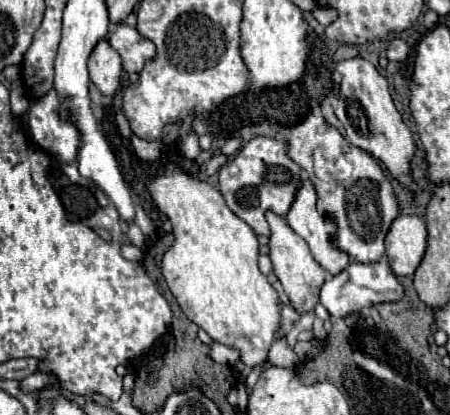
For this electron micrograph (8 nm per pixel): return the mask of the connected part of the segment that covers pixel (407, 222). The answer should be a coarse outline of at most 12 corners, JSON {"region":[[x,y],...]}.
{"region":[[422,216],[394,218],[386,260],[413,278],[424,250]]}

